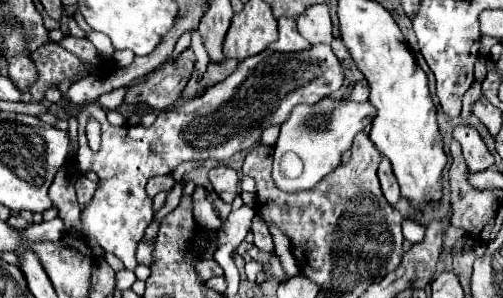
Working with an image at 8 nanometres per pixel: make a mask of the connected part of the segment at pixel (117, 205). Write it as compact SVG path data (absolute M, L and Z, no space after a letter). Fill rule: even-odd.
M314 45L300 53L276 53L266 49L248 57L230 77L206 89L204 95L188 99L170 111L160 111L150 127L114 127L108 123L106 113L98 103L88 103L82 111L78 111L80 149L76 155L80 169L92 169L100 177L94 199L82 211L82 225L88 229L88 237L94 237L105 252L113 252L126 269L134 271L136 245L154 215L152 199L144 189L150 177L170 175L188 159L230 159L234 153L250 149L256 141L260 141L266 127L282 125L296 105L314 105L338 91L342 83L344 69L332 53L332 47ZM90 117L94 117L102 127L98 153L90 151L84 131Z

